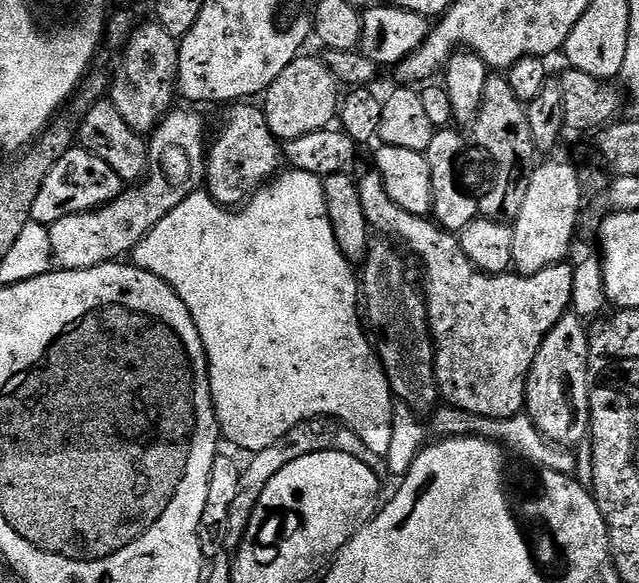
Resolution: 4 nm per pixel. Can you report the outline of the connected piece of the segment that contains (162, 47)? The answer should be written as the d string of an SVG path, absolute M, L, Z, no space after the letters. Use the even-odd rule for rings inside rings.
M157 21L136 26L122 44L123 60L115 75L109 100L125 119L125 124L140 133L152 132L177 99L179 77L179 44Z

